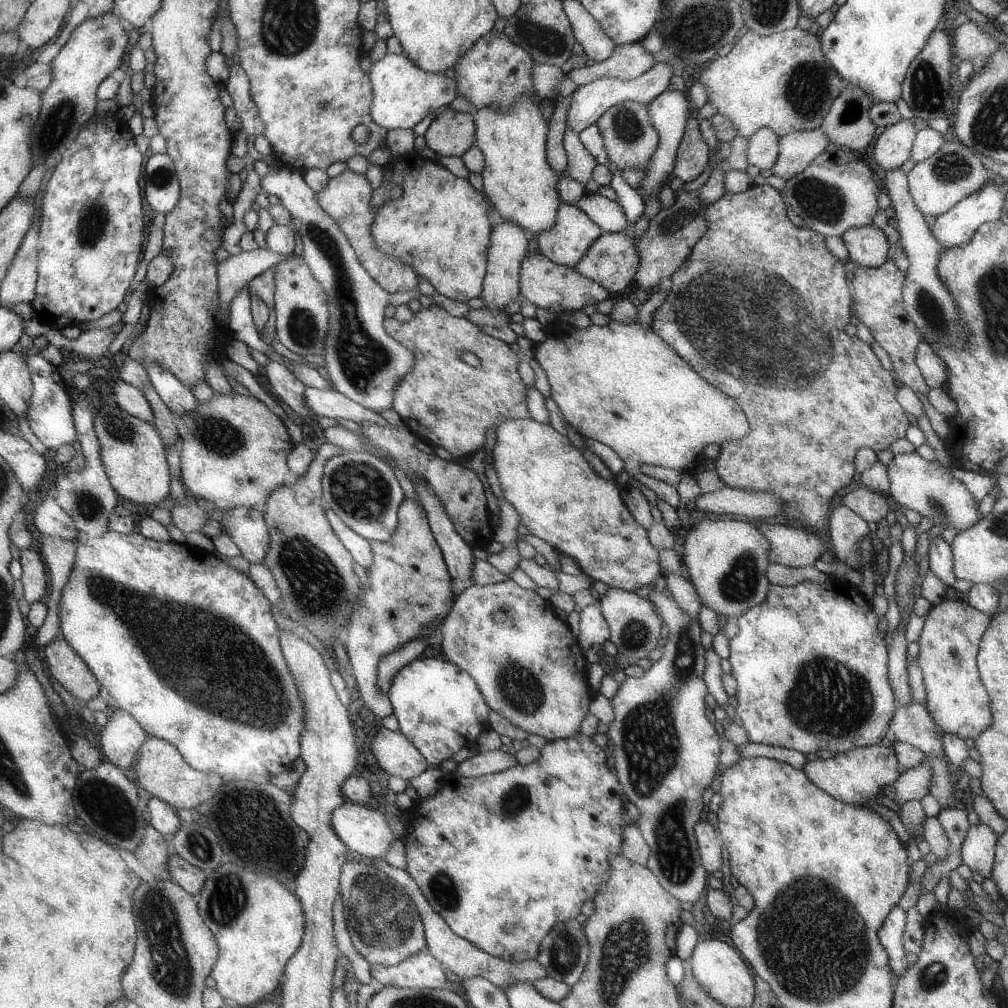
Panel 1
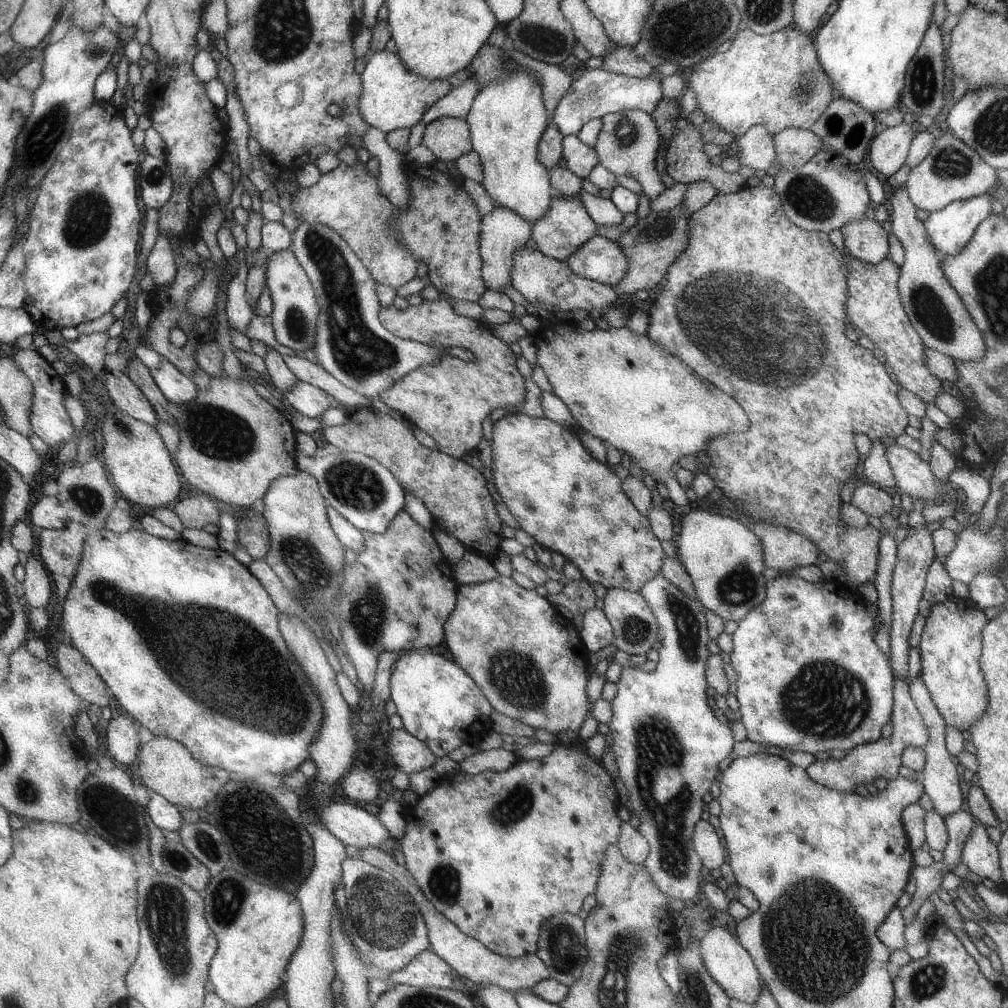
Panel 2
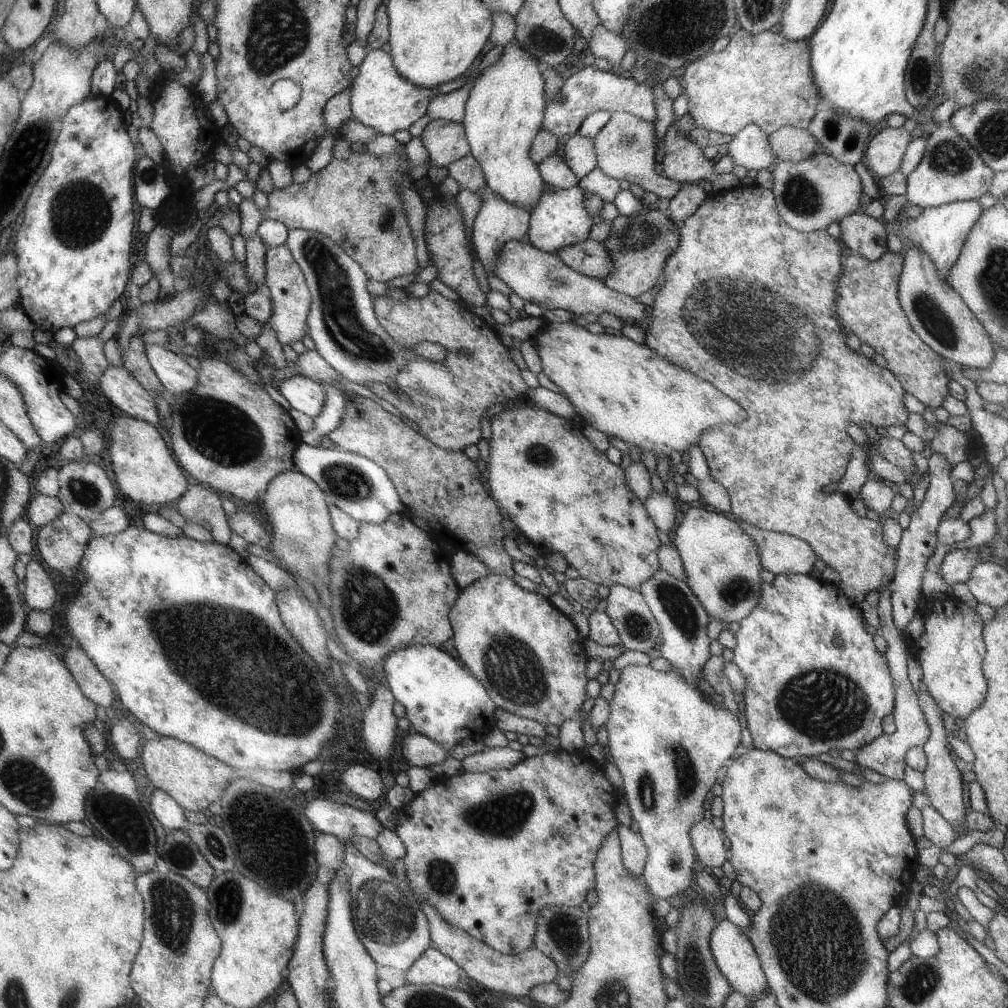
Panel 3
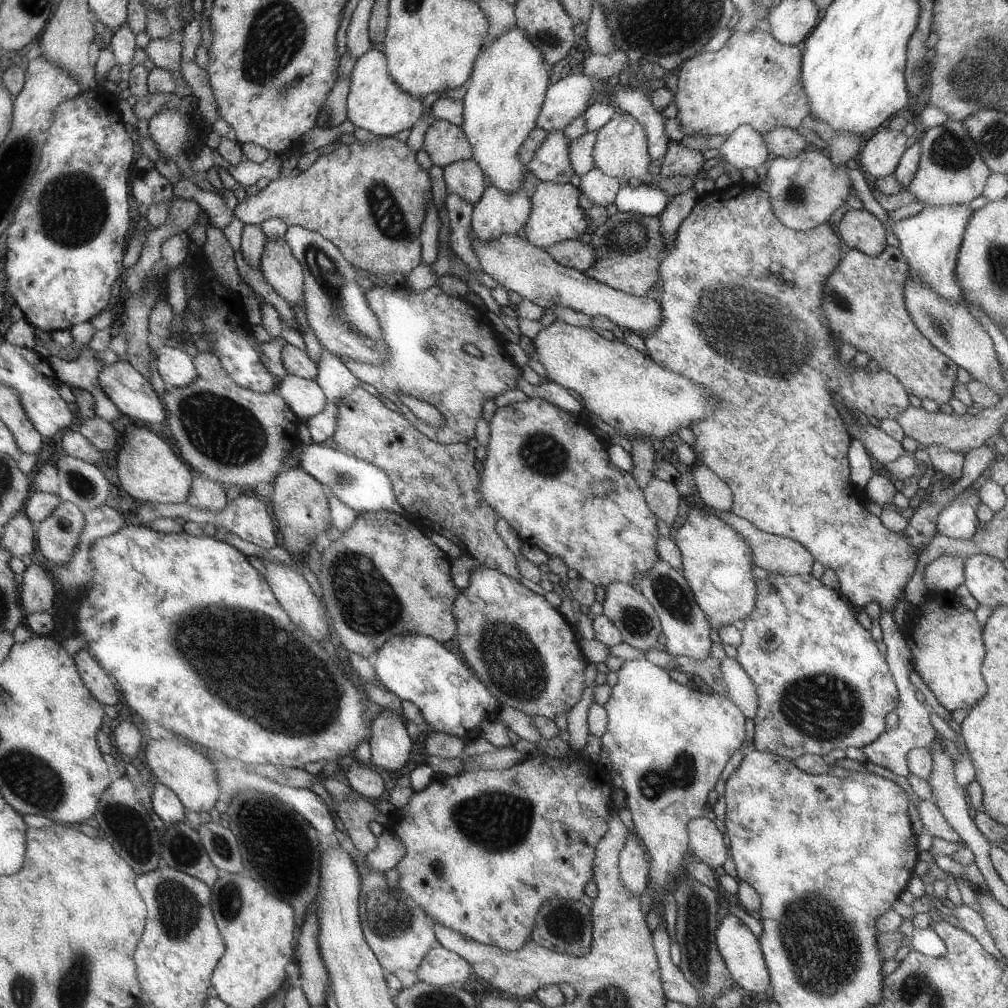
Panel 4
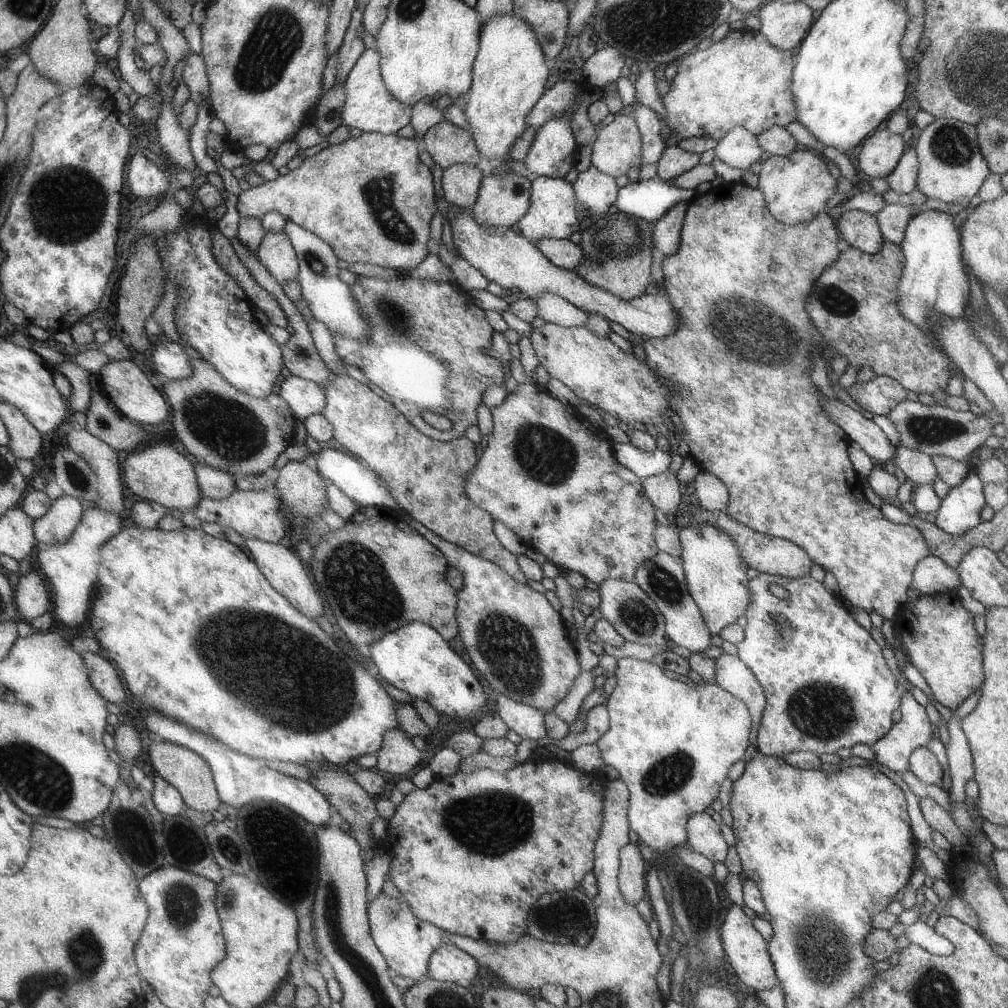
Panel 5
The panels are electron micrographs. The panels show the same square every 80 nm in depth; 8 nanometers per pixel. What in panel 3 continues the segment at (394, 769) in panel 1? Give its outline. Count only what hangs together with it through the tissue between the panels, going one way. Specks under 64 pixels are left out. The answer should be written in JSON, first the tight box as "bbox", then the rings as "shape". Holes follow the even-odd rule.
{"bbox":[402,731,451,767],"shape":[[[410,731],[410,735],[402,742],[402,754],[411,767],[431,767],[433,764],[445,762],[451,750],[423,734]]]}

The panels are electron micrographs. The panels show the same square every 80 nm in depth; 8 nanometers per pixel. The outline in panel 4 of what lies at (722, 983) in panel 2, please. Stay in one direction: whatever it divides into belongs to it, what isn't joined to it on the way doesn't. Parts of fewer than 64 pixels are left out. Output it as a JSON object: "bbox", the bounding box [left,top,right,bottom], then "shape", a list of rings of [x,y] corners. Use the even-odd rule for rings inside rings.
{"bbox":[715,912,771,995],"shape":[[[730,912],[723,917],[715,932],[715,944],[721,954],[721,958],[727,966],[734,987],[738,988],[744,995],[757,994],[770,990],[771,976],[767,970],[766,959],[763,958],[762,947],[759,940],[749,928]]]}

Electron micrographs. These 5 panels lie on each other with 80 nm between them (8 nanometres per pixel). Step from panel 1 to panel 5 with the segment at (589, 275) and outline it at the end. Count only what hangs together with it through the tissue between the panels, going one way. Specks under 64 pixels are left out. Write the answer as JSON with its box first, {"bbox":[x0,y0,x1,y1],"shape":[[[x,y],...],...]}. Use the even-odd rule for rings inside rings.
{"bbox":[534,238,585,270],"shape":[[[541,238],[534,243],[554,266],[561,269],[574,270],[585,257],[581,248],[568,239]]]}

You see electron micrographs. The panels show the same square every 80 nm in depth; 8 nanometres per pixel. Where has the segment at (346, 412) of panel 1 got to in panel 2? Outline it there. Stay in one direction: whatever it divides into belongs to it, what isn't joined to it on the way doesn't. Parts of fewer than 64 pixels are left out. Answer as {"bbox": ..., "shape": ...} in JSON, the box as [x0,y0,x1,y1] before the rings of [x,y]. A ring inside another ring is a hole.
{"bbox":[283,381,341,420],"shape":[[[299,381],[296,387],[283,397],[292,410],[320,420],[324,414],[341,403],[327,391],[309,383]]]}

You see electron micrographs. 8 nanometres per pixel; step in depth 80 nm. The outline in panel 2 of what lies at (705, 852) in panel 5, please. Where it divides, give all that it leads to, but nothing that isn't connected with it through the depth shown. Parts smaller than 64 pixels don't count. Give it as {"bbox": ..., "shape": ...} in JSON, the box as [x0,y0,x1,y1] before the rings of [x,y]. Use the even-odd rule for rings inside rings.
{"bbox":[694,818,727,871],"shape":[[[705,818],[694,826],[694,850],[709,871],[720,868],[721,864],[727,862],[721,835]]]}

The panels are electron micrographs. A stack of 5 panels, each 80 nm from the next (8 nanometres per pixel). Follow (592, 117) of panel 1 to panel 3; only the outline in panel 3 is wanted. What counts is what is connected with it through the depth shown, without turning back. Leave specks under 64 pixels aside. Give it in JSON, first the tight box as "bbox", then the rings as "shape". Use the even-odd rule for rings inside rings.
{"bbox":[543,66,656,137],"shape":[[[592,66],[584,67],[579,72],[567,76],[555,94],[553,100],[547,102],[545,118],[543,118],[543,129],[547,130],[553,137],[565,134],[573,134],[578,130],[579,124],[597,110],[627,111],[629,114],[653,123],[656,119],[653,106],[653,90],[650,85],[637,83],[631,78],[616,76],[612,72],[602,72]]]}

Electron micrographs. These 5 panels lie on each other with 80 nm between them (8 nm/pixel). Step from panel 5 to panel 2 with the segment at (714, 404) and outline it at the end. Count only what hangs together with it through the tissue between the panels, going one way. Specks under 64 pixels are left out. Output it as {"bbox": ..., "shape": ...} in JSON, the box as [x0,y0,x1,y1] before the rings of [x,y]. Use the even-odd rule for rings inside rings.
{"bbox":[645,184,907,595],"shape":[[[761,184],[753,187],[743,186],[733,193],[715,194],[705,206],[687,218],[687,228],[689,228],[689,238],[687,238],[686,250],[683,250],[683,253],[679,254],[675,262],[669,266],[663,288],[652,301],[652,306],[648,310],[648,327],[645,336],[664,351],[675,355],[685,366],[694,370],[699,378],[706,379],[707,382],[718,387],[731,398],[735,398],[735,402],[739,402],[739,406],[745,402],[743,408],[747,410],[747,416],[751,414],[751,430],[747,430],[743,434],[723,432],[721,436],[711,438],[707,442],[707,448],[703,450],[702,457],[705,463],[704,473],[713,480],[714,486],[722,491],[724,498],[733,502],[735,512],[746,515],[751,521],[755,519],[755,522],[765,522],[771,526],[787,528],[795,534],[801,534],[809,542],[815,542],[815,546],[819,546],[819,552],[835,561],[848,576],[843,586],[858,595],[857,587],[867,580],[873,582],[873,578],[875,578],[879,564],[881,529],[877,530],[871,524],[865,524],[863,528],[855,528],[853,524],[843,522],[841,506],[839,506],[841,504],[839,488],[841,488],[843,478],[849,478],[849,474],[853,474],[855,464],[857,464],[857,452],[855,452],[855,444],[853,444],[855,432],[863,432],[870,441],[879,441],[879,438],[871,438],[871,432],[881,432],[881,440],[885,436],[895,438],[904,433],[903,429],[907,426],[907,412],[899,404],[899,398],[895,394],[900,386],[889,378],[889,371],[883,368],[884,364],[877,362],[872,352],[865,350],[859,344],[849,342],[843,336],[847,284],[845,284],[845,266],[841,264],[841,260],[843,260],[841,250],[827,240],[825,232],[806,231],[801,230],[798,226],[793,226],[787,220],[786,214],[783,214],[779,195],[775,194],[775,190],[772,188]]]}

